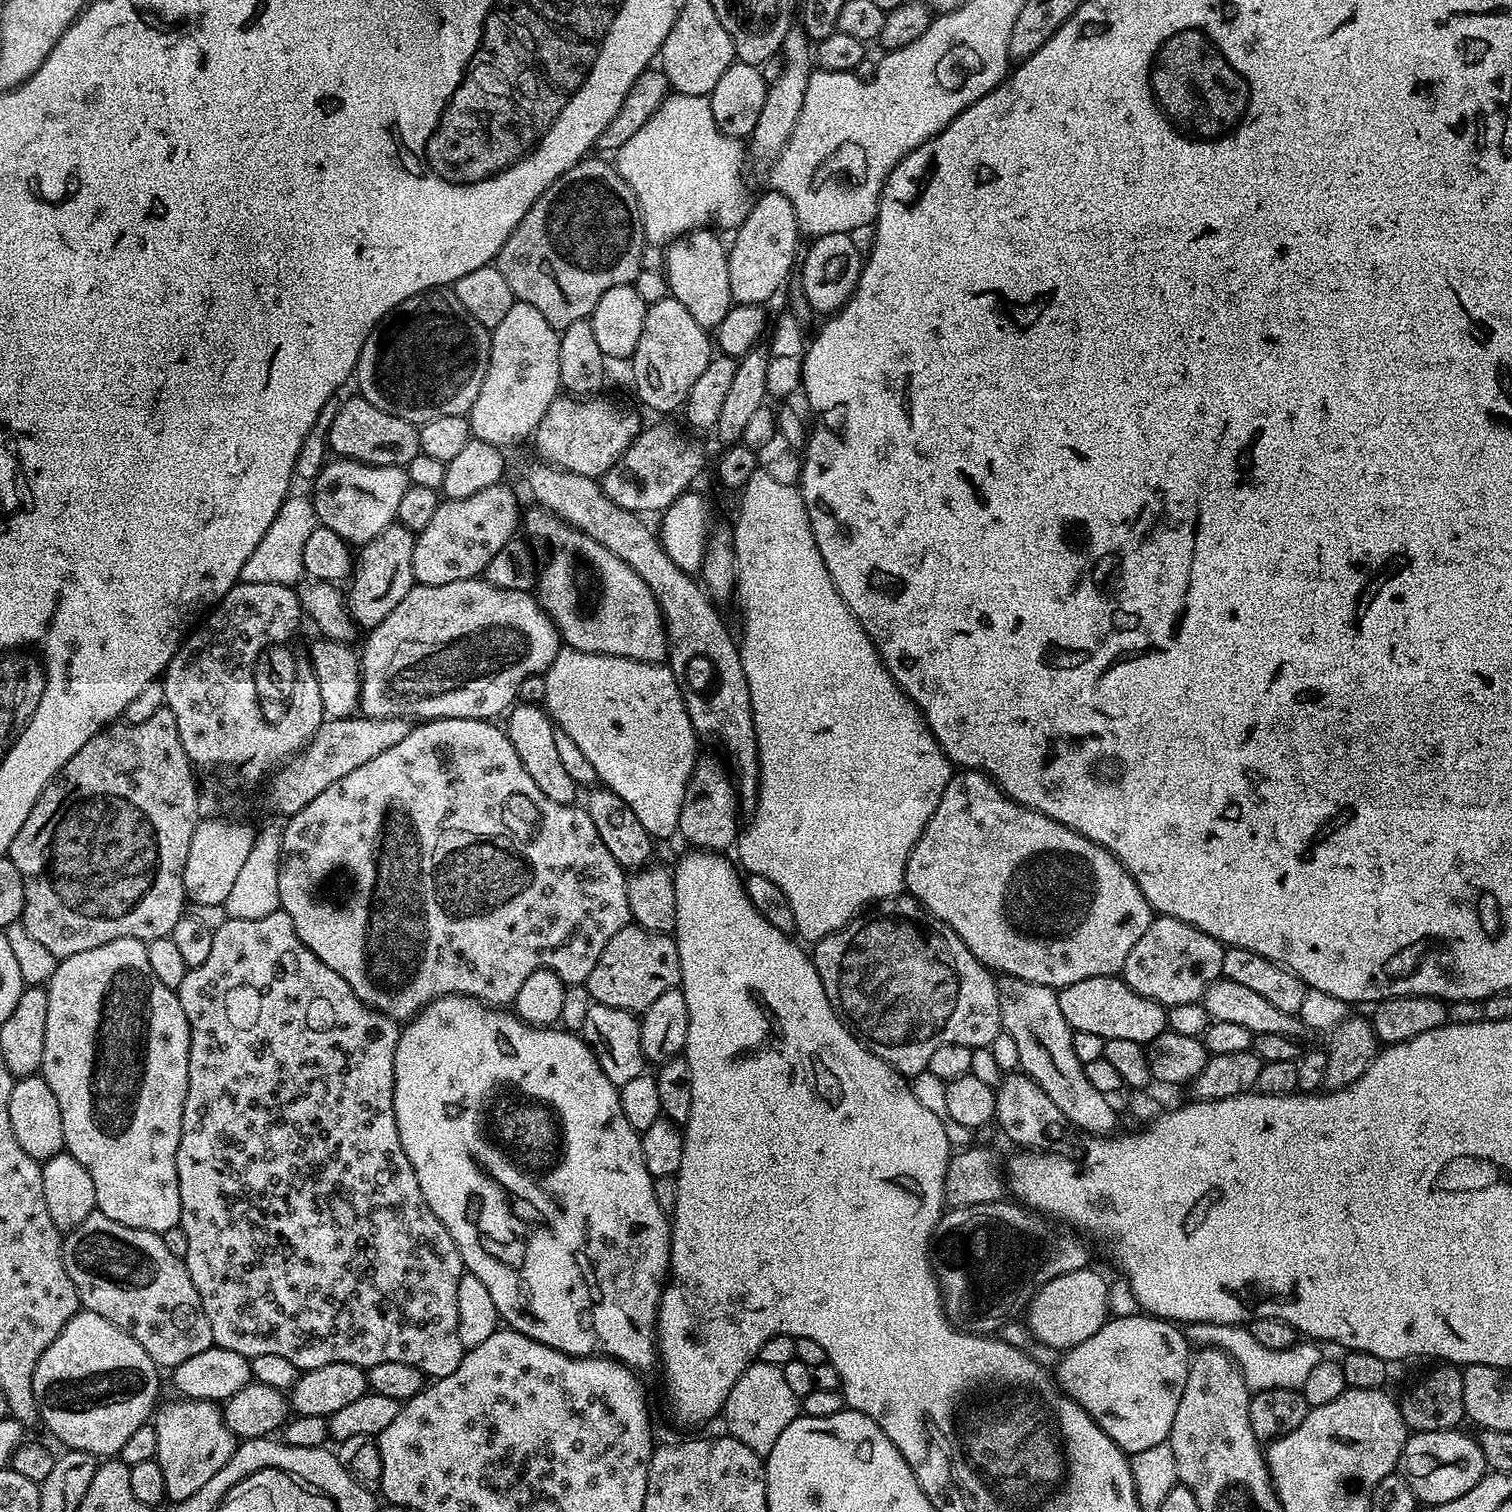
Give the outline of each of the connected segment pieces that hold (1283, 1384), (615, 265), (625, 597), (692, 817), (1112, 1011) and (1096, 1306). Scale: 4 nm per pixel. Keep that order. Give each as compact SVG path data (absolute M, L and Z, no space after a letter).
M1192 1323L1183 1327L1183 1334L1189 1345L1194 1348L1217 1347L1223 1348L1235 1360L1243 1374L1244 1381L1251 1391L1262 1389L1294 1389L1299 1388L1306 1381L1309 1373L1323 1358L1321 1348L1317 1343L1302 1340L1286 1350L1271 1350L1258 1343L1251 1337L1245 1325Z
M585 158L581 160L569 172L558 177L556 182L537 198L534 206L526 214L526 218L522 218L522 222L518 224L514 234L504 243L502 250L497 254L494 261L494 267L500 271L502 278L506 278L506 283L510 286L513 297L521 304L534 306L534 310L538 310L538 314L542 314L542 318L546 318L546 322L550 322L550 326L557 330L570 326L570 322L589 319L593 310L598 306L602 294L606 294L606 290L614 290L614 286L632 284L638 278L643 266L643 252L646 241L644 239L644 219L640 216L638 198L626 182L626 178L622 178L622 174L618 174L615 163L608 161L607 164L604 160L592 159Z
M532 506L529 512L527 509L523 513L522 532L525 532L525 537L533 536L548 547L548 561L539 565L534 595L540 607L556 623L561 641L567 647L599 656L629 656L631 660L643 660L645 664L658 664L667 657L668 635L658 602L650 586L646 586L646 582L642 582L642 578L638 578L638 574L634 574L618 554L610 554L606 546L594 542L594 538L570 526L561 516L539 506Z
M701 755L696 761L692 776L686 786L686 794L682 798L682 810L676 823L679 835L689 840L696 850L707 850L717 854L731 849L736 843L736 812L738 813L738 797L730 768L723 759L716 756Z
M1119 975L1082 978L1082 982L1074 982L1070 986L1059 989L1056 997L1058 1006L1062 1006L1062 1018L1066 1018L1066 1022L1071 1026L1073 1032L1087 1030L1090 1034L1098 1034L1104 1041L1127 1038L1129 1042L1138 1042L1147 1046L1154 1038L1158 1038L1158 1034L1166 1031L1165 1006L1136 993Z
M1095 1267L1079 1268L1070 1274L1062 1274L1046 1286L1037 1288L1026 1309L1026 1325L1030 1332L1034 1333L1046 1346L1054 1346L1058 1350L1067 1350L1078 1346L1078 1342L1086 1342L1086 1338L1098 1334L1105 1320L1109 1319L1108 1312L1108 1284L1100 1272L1095 1272Z

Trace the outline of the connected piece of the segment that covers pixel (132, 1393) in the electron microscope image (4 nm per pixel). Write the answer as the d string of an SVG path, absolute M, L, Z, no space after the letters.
M81 1310L77 1312L74 1318L70 1318L70 1322L66 1322L62 1334L58 1334L58 1338L54 1338L54 1342L50 1342L48 1349L38 1358L38 1366L34 1366L32 1389L34 1390L36 1407L40 1409L42 1424L45 1424L64 1443L63 1447L65 1449L86 1450L97 1458L112 1458L119 1454L122 1450L122 1445L130 1439L130 1434L134 1434L134 1430L138 1430L138 1426L149 1423L150 1417L158 1404L156 1395L160 1392L159 1374L161 1375L158 1371L158 1366L150 1358L150 1354L146 1354L146 1350L142 1350L142 1346L132 1337L131 1332L122 1331L117 1324L112 1324L106 1318L102 1318L102 1314Z

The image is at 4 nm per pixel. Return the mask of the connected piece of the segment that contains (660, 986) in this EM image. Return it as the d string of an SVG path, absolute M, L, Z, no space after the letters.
M628 922L606 942L606 946L598 954L598 962L594 962L594 970L590 970L586 981L587 990L591 999L602 1006L614 1006L618 1010L626 1010L642 1014L666 990L677 987L680 983L680 955L675 939L662 932L651 932L639 928L636 924Z

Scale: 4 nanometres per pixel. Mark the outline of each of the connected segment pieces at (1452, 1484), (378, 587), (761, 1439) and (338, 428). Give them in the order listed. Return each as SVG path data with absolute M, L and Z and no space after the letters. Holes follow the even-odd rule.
M1456 1428L1433 1432L1413 1431L1404 1443L1398 1472L1404 1477L1410 1490L1414 1490L1417 1501L1421 1505L1454 1502L1454 1498L1462 1498L1466 1490L1478 1486L1478 1482L1484 1477L1486 1465L1480 1449L1480 1441L1475 1435L1467 1436L1462 1431Z
M394 522L382 534L361 547L346 592L346 603L359 627L371 630L405 598L412 585L415 533ZM361 552L361 554L360 554Z
M753 1362L752 1365L734 1382L734 1390L726 1398L722 1409L722 1421L727 1435L732 1436L742 1446L750 1446L761 1458L766 1458L770 1450L774 1450L774 1442L778 1442L782 1430L790 1426L802 1412L802 1400L790 1390L786 1383L783 1367Z
M359 394L353 396L341 406L330 424L328 440L337 457L361 464L405 467L421 453L417 425L380 410Z

